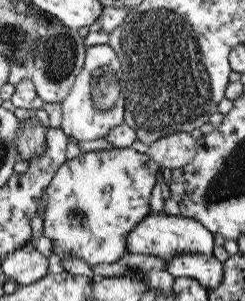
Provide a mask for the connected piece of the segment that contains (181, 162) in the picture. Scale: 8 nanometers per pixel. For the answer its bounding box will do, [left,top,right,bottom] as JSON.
[147,132,196,169]

